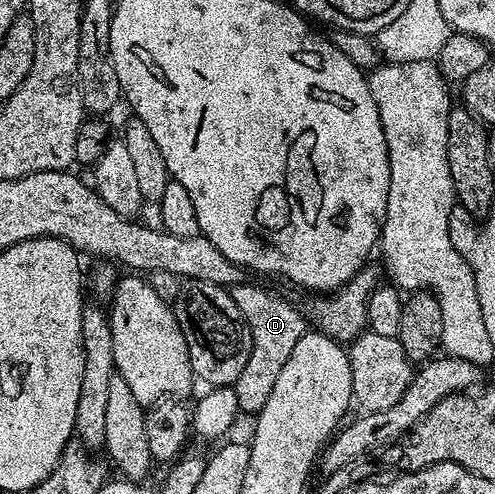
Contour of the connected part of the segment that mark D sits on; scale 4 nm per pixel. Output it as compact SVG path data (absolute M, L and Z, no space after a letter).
M243 283L233 286L230 294L236 307L240 307L246 316L246 322L252 331L252 355L248 355L248 363L244 366L244 371L240 371L240 379L234 382L232 388L238 399L239 410L243 414L256 415L268 403L268 395L272 395L272 387L276 387L280 371L286 369L296 343L307 336L308 321L303 310L301 313L292 302L285 301L280 294L273 293L262 285Z

